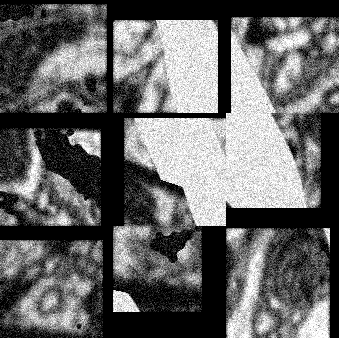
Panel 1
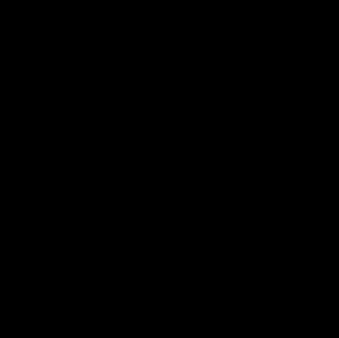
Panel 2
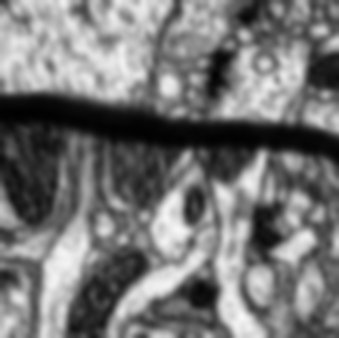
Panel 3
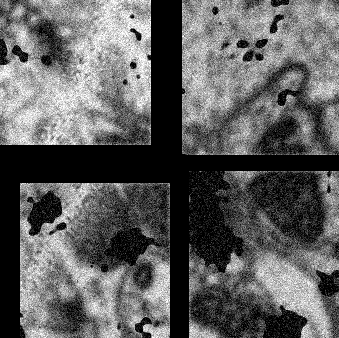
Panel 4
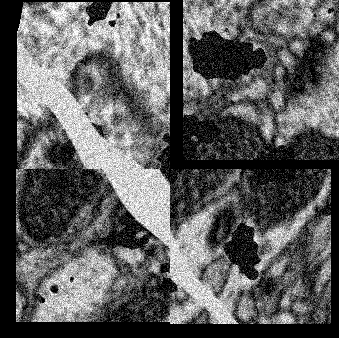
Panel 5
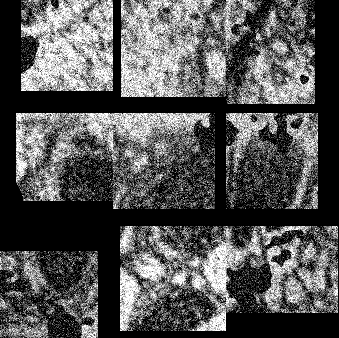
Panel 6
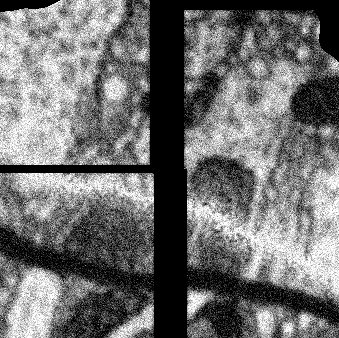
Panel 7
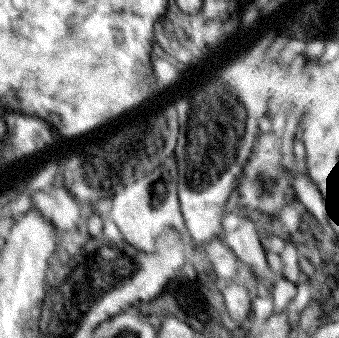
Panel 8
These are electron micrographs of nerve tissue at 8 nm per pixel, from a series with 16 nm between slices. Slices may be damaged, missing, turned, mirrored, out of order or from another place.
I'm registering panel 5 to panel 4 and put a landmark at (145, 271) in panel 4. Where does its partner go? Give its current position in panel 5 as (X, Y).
(221, 224)

